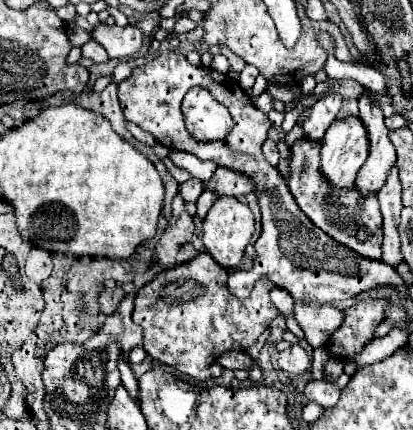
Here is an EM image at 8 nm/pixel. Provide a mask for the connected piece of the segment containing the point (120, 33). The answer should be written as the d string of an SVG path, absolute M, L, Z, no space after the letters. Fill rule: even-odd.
M99 24L93 32L93 40L99 42L109 58L125 58L125 56L133 56L141 50L143 46L143 40L141 40L141 28L137 26L125 26L125 28L119 28L119 26L105 26L105 24Z

